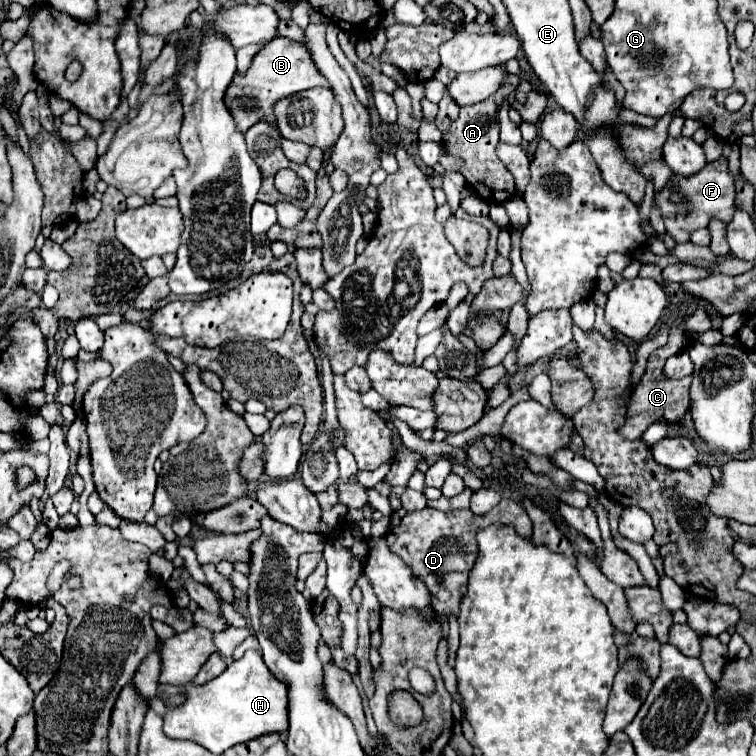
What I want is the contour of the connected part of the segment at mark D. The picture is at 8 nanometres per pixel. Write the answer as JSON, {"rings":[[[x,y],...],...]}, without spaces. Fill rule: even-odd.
{"rings":[[[502,498],[498,506],[494,506],[488,514],[482,516],[476,516],[470,510],[440,512],[428,506],[416,512],[400,512],[400,522],[398,526],[394,526],[394,522],[390,524],[386,542],[388,548],[394,554],[398,554],[410,566],[410,570],[428,586],[436,614],[448,616],[458,614],[462,594],[466,592],[468,586],[468,574],[478,554],[476,530],[480,526],[490,526],[494,522],[506,522],[514,526],[516,532],[524,538],[532,536],[532,520],[528,518],[526,510],[512,498]]]}

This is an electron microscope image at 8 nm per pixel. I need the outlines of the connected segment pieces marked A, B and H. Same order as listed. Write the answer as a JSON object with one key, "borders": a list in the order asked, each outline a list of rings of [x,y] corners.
{"borders":[[[[510,74],[506,78],[506,84],[496,94],[492,94],[488,100],[472,104],[472,106],[462,106],[460,116],[452,122],[452,126],[448,128],[448,132],[444,134],[444,140],[442,140],[442,146],[448,154],[452,154],[456,158],[464,158],[464,162],[468,164],[466,184],[470,184],[474,194],[478,198],[486,200],[488,204],[506,202],[508,198],[512,198],[516,194],[514,176],[510,174],[506,164],[498,158],[496,146],[500,142],[500,138],[498,138],[498,112],[500,112],[500,106],[516,90],[518,84],[520,84],[520,76]]],[[[278,36],[276,40],[268,42],[252,60],[250,70],[240,76],[234,76],[234,82],[230,84],[228,92],[226,92],[226,106],[232,112],[238,128],[242,132],[246,132],[252,124],[260,122],[262,116],[272,114],[272,106],[276,100],[286,98],[294,92],[300,90],[308,90],[314,86],[330,86],[328,80],[320,74],[320,70],[316,70],[316,66],[312,66],[312,56],[308,54],[308,48],[302,42],[294,42],[288,38]]],[[[248,650],[204,686],[186,684],[186,702],[182,706],[168,708],[156,696],[148,702],[148,708],[164,718],[166,736],[194,740],[212,754],[222,754],[236,744],[264,734],[288,730],[288,686],[268,670],[260,650]]]]}

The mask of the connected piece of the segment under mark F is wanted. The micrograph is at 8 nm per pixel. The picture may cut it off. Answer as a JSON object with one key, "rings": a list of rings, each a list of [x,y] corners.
{"rings":[[[720,156],[714,162],[708,162],[704,166],[704,170],[700,170],[698,174],[690,176],[690,178],[682,178],[676,176],[676,186],[680,186],[682,194],[684,194],[684,204],[672,204],[670,192],[662,190],[656,194],[654,204],[658,206],[662,220],[666,224],[666,232],[676,240],[676,244],[688,242],[688,234],[698,230],[698,228],[706,228],[708,222],[712,218],[722,218],[724,222],[730,222],[734,212],[736,212],[736,202],[734,202],[734,178],[728,172],[728,158]]]}

